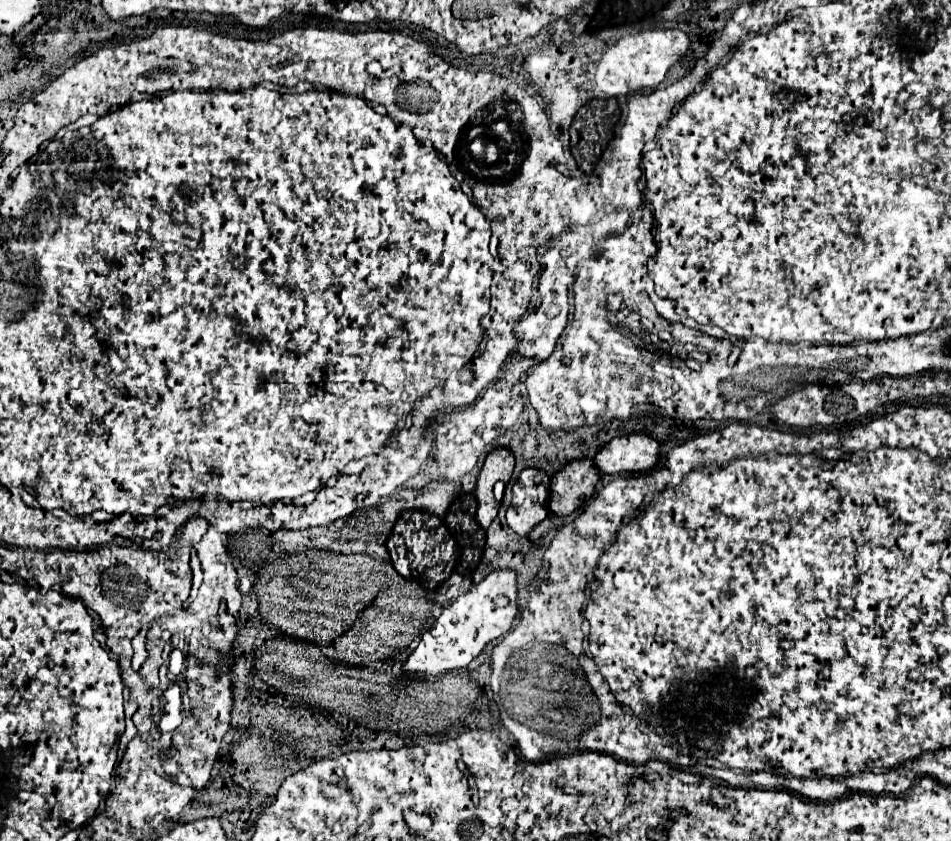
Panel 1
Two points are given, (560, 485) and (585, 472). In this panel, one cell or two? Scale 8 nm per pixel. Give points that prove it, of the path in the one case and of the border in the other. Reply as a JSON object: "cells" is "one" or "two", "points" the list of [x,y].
{"cells":"one","points":[[575,478]]}

